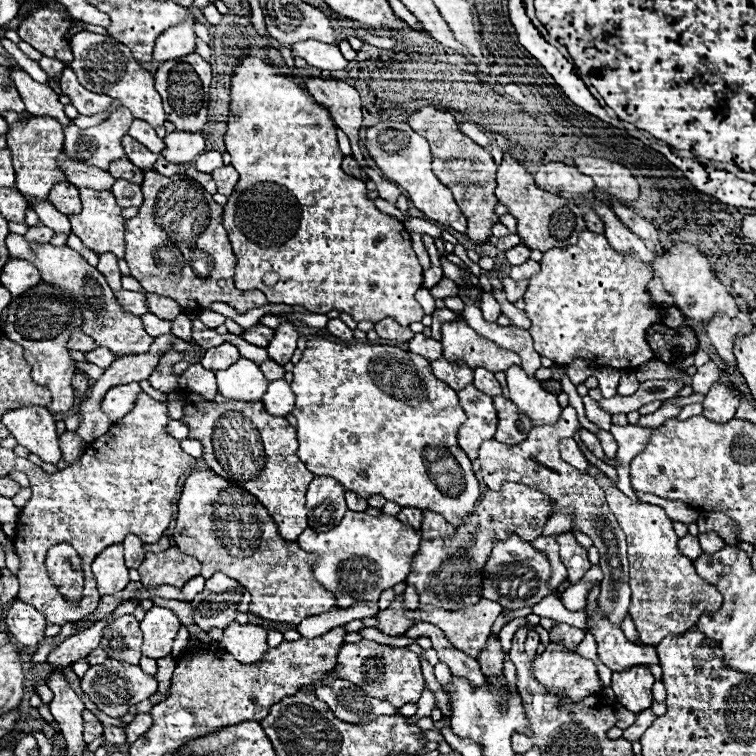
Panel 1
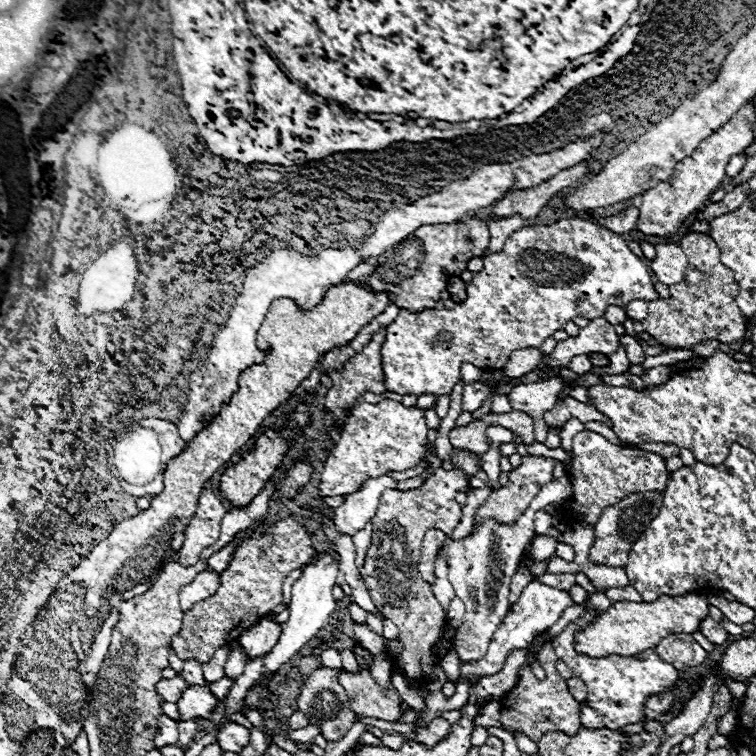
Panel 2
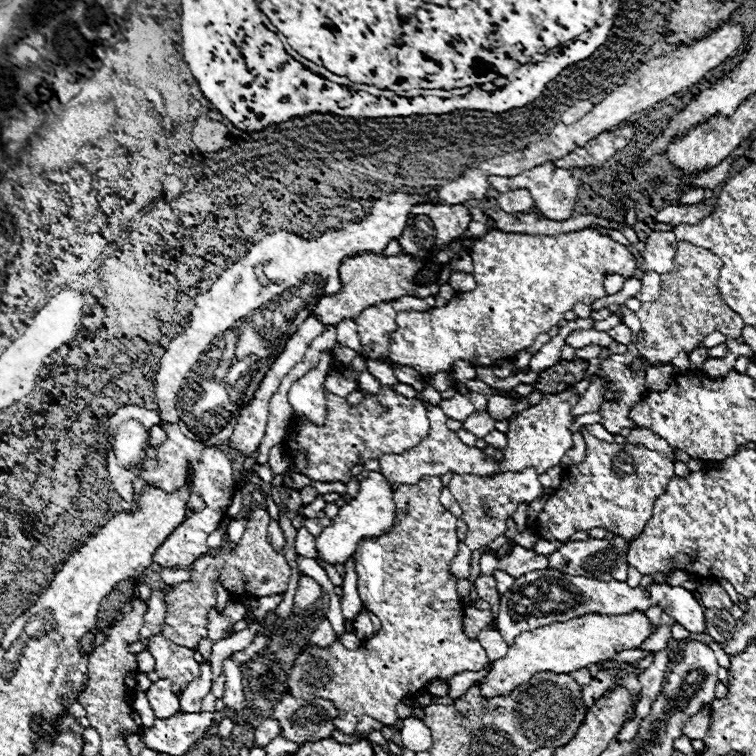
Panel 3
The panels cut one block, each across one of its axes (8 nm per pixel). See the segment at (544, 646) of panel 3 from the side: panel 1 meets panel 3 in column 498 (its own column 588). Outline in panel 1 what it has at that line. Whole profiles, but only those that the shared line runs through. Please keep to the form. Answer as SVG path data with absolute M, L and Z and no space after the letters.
M548 644L546 650L536 656L532 674L550 692L562 690L572 700L582 700L602 690L596 664L582 658L576 650L566 650L558 644Z

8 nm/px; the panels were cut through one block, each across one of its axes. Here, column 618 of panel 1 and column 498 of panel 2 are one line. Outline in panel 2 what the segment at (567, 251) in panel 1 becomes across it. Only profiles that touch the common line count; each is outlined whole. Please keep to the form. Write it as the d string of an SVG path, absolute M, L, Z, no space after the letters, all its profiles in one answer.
M560 220L552 226L528 226L528 228L520 228L518 232L514 232L502 252L496 252L496 254L488 254L488 256L482 256L484 260L484 268L480 272L474 274L472 282L468 284L466 292L468 292L468 298L462 302L462 304L454 304L450 310L442 308L442 310L436 310L436 308L430 308L430 310L424 310L420 314L410 314L406 310L402 310L398 314L398 318L386 328L386 340L380 348L380 354L382 354L382 370L384 370L384 384L386 384L386 390L388 392L396 392L396 394L436 394L436 396L442 396L442 394L450 394L454 384L460 380L460 366L464 362L470 362L478 368L504 368L504 364L508 362L510 354L514 350L524 350L524 348L542 348L544 340L554 336L556 330L562 330L564 324L576 316L582 316L582 318L598 318L598 316L604 316L606 308L608 306L620 306L620 308L626 308L632 300L648 300L648 302L654 302L658 300L658 292L654 288L654 282L646 270L646 266L642 264L642 260L630 252L626 240L622 240L620 234L600 226L600 224L594 224L594 222L586 222L586 220Z

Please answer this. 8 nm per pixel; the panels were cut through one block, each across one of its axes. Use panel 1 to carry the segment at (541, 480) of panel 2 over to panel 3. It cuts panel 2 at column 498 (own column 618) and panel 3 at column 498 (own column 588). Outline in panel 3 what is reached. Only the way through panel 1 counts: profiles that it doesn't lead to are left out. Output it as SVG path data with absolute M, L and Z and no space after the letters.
M570 388L560 394L550 394L540 404L518 414L510 422L510 432L506 436L508 446L504 448L504 460L500 462L500 468L494 474L522 472L524 468L534 468L536 474L540 476L548 468L558 466L562 456L572 448L572 434L570 434L568 426L572 426L572 422L574 422L574 418L570 416L570 410L576 402L578 402L578 396L574 396L572 388Z

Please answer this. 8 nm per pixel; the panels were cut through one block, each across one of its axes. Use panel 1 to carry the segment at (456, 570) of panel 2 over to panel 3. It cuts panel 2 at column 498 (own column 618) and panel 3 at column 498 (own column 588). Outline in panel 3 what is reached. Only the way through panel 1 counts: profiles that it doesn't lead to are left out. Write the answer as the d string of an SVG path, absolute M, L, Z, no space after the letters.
M526 470L520 474L506 472L506 474L492 476L492 478L474 476L474 474L454 474L454 478L448 484L448 490L452 492L454 500L460 504L460 508L464 512L462 520L468 526L464 544L472 552L488 546L490 542L494 542L498 536L502 536L506 532L506 520L514 516L520 502L530 506L536 498L544 496L544 488L538 482L538 476L534 470Z

